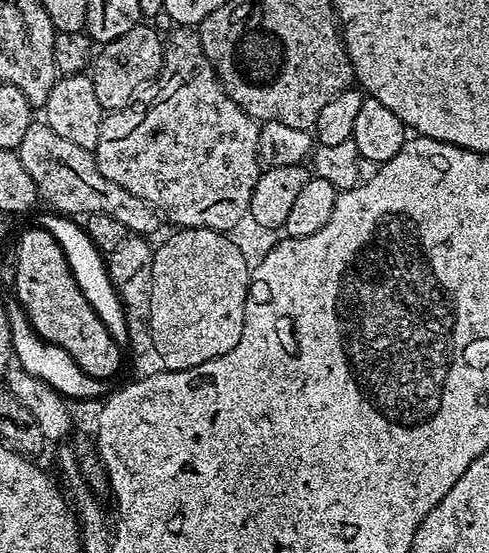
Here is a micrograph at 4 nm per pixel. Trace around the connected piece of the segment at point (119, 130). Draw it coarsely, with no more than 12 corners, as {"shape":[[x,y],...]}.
{"shape":[[189,26],[161,93],[109,112],[103,178],[178,229],[229,234],[261,124]]}

